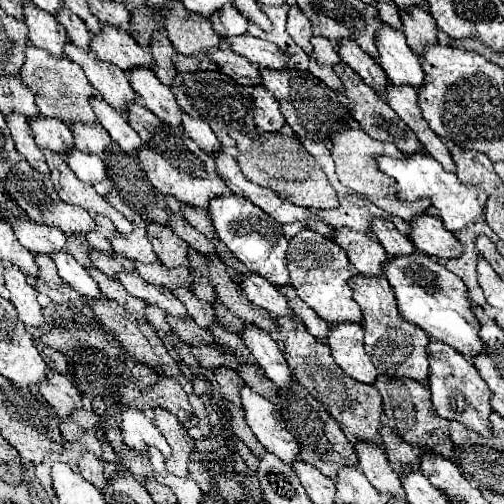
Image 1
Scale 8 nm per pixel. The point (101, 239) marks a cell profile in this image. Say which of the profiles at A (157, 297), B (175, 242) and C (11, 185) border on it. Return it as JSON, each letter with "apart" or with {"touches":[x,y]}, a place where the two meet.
{"A":"apart","B":"apart","C":{"touches":[96,225]}}

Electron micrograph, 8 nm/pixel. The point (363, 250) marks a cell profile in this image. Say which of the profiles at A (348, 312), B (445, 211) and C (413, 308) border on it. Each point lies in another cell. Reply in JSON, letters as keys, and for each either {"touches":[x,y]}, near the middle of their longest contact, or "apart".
{"A":{"touches":[346,254]},"B":"apart","C":{"touches":[385,265]}}

